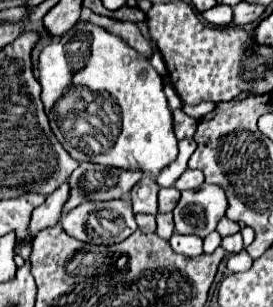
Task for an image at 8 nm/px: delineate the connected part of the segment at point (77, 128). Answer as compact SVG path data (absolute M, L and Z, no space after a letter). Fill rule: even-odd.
M79 19L73 27L73 33L69 31L41 51L39 83L41 101L45 105L51 131L73 159L131 171L139 169L151 175L157 175L157 171L175 159L177 141L173 133L171 109L163 93L163 79L151 67L149 59L137 55L137 51L119 35ZM69 91L79 99L71 101L69 105L59 103ZM83 95L89 95L89 99ZM79 101L83 103L75 105ZM93 101L97 107L85 105ZM81 115L95 115L89 117L93 123L75 123L75 119Z

